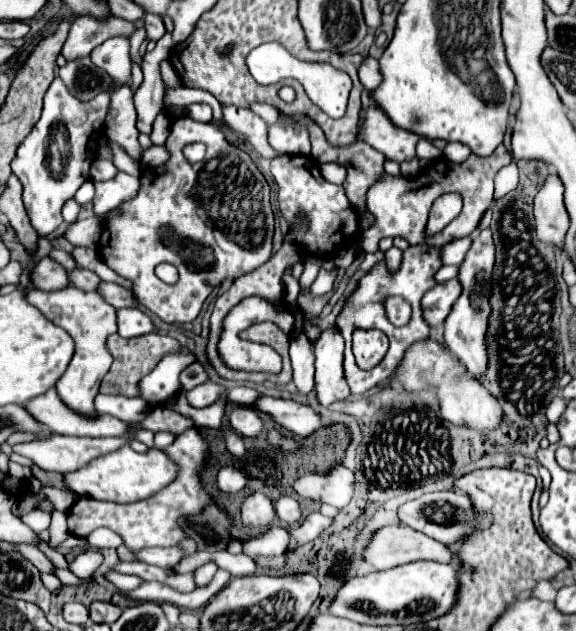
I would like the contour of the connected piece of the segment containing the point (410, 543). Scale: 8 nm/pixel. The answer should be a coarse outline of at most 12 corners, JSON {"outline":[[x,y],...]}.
{"outline":[[404,525],[374,531],[364,549],[372,569],[416,559],[456,563],[450,547]]}

